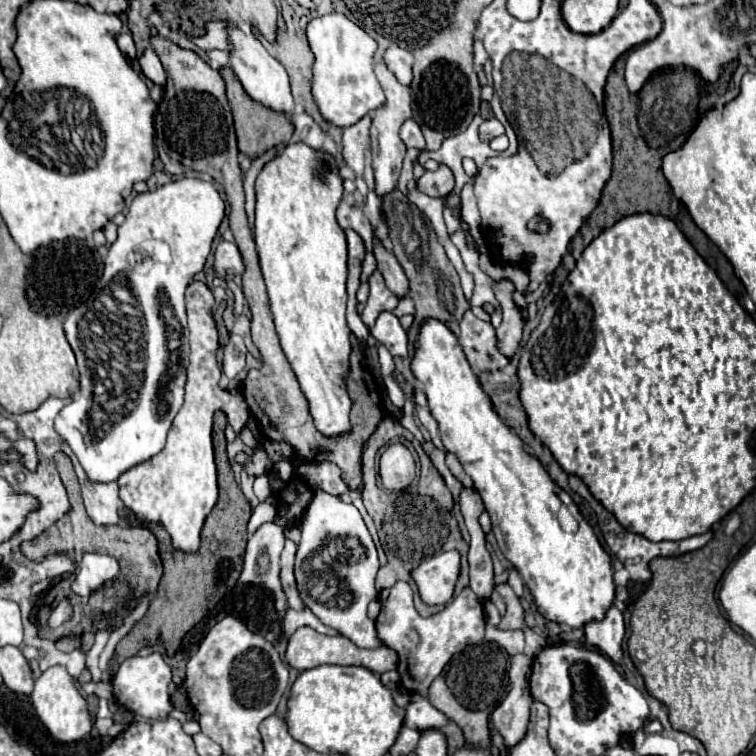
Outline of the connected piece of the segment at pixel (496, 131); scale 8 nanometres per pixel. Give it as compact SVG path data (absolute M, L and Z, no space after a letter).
M490 118L490 120L484 120L482 126L480 126L480 138L484 142L490 142L492 138L504 134L504 126L496 120L496 118Z

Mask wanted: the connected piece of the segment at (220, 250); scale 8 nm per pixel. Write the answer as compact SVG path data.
M222 240L216 246L216 252L214 252L214 270L216 270L218 276L242 274L244 272L242 256L240 256L240 250L238 250L238 246L234 242Z

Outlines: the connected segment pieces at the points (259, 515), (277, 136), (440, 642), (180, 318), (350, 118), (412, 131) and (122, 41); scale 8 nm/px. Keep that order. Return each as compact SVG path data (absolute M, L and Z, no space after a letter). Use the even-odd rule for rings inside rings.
M270 496L266 502L258 504L258 508L252 512L252 518L248 522L248 534L254 534L264 522L272 522L276 518L276 500Z
M222 68L220 70L224 82L226 82L226 94L228 94L228 102L232 108L232 116L234 116L234 128L236 128L236 138L238 138L238 150L242 154L246 154L248 158L258 158L260 154L268 152L270 148L288 142L292 138L292 124L288 120L288 116L272 112L268 108L264 108L262 104L254 102L244 90L242 84L238 82L238 78L234 76L234 72L230 68Z
M396 582L392 588L382 590L380 604L382 610L376 618L378 636L388 648L394 648L400 656L398 672L402 676L402 686L406 690L420 692L422 696L426 696L432 680L442 672L442 668L456 652L462 652L466 646L484 640L484 608L470 588L464 588L450 606L430 618L422 618L416 612L414 594L408 582Z
M184 178L184 180L176 180L176 182L170 182L170 184L164 184L162 188L154 190L154 192L146 192L146 194L138 194L134 198L134 202L130 204L128 208L128 214L126 214L126 220L122 226L118 226L118 240L110 246L108 250L108 256L106 256L106 262L104 262L104 274L102 274L102 290L104 294L108 294L112 298L112 302L118 306L118 310L110 310L108 306L102 306L102 308L74 308L66 322L64 322L64 332L66 332L66 338L76 354L76 360L78 360L78 370L80 370L80 392L78 396L72 400L72 404L64 406L58 414L58 418L54 420L54 426L56 426L56 432L60 434L60 438L72 448L72 452L76 454L80 466L84 468L86 476L92 480L92 482L114 482L118 480L120 474L124 474L126 470L130 470L132 466L140 464L140 462L146 462L150 460L152 456L156 456L164 444L166 444L166 434L172 426L172 420L174 416L178 414L182 402L184 402L184 384L186 384L186 368L188 368L188 354L190 354L190 348L188 348L188 324L186 324L186 308L184 308L184 290L186 286L190 284L192 276L196 272L200 272L204 268L204 262L210 254L210 244L218 232L218 226L224 218L224 200L220 198L214 182L208 182L208 180L200 180L200 178ZM140 244L164 244L164 250L136 250Z
M336 12L316 18L308 24L308 42L316 56L312 96L326 122L336 128L346 128L356 124L368 112L378 110L378 106L384 106L386 98L372 62L376 42L358 24Z
M406 120L400 128L400 138L408 148L424 148L424 136L420 132L420 126L414 120Z
M122 33L117 37L117 44L120 50L130 59L137 58L137 50L130 33Z

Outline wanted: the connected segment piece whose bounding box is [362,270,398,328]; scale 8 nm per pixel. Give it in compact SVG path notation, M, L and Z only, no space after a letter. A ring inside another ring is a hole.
M376 270L368 281L370 292L368 302L366 302L366 308L362 311L362 320L368 328L374 326L378 314L382 310L394 310L396 304L398 304L398 298L388 290L384 283L382 274Z

